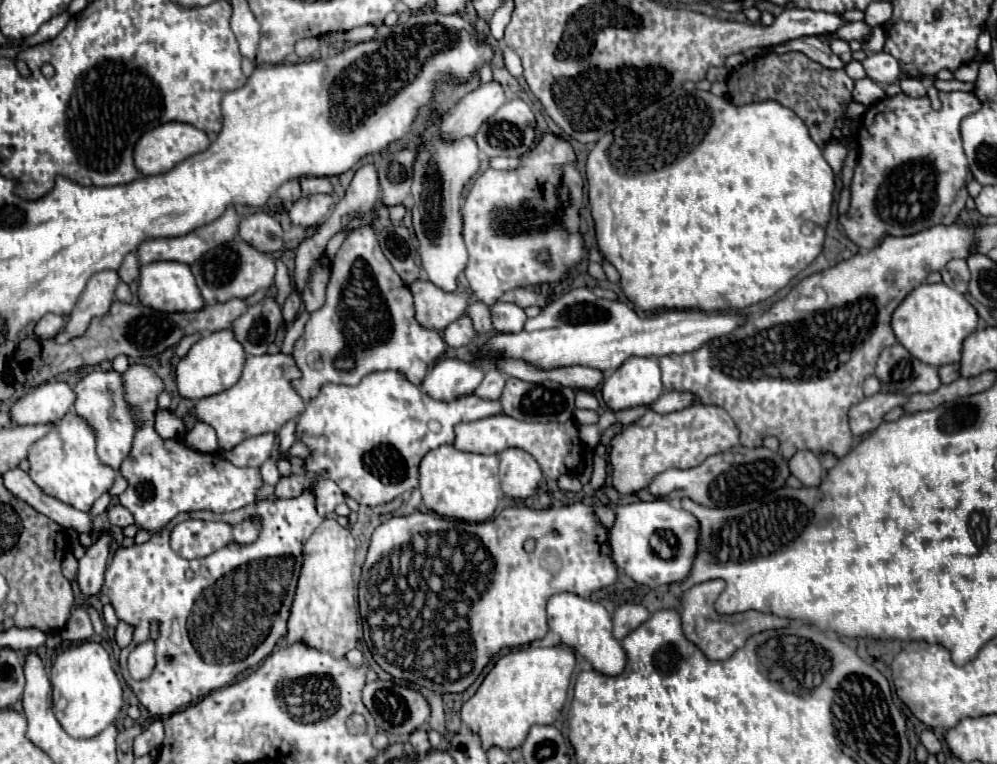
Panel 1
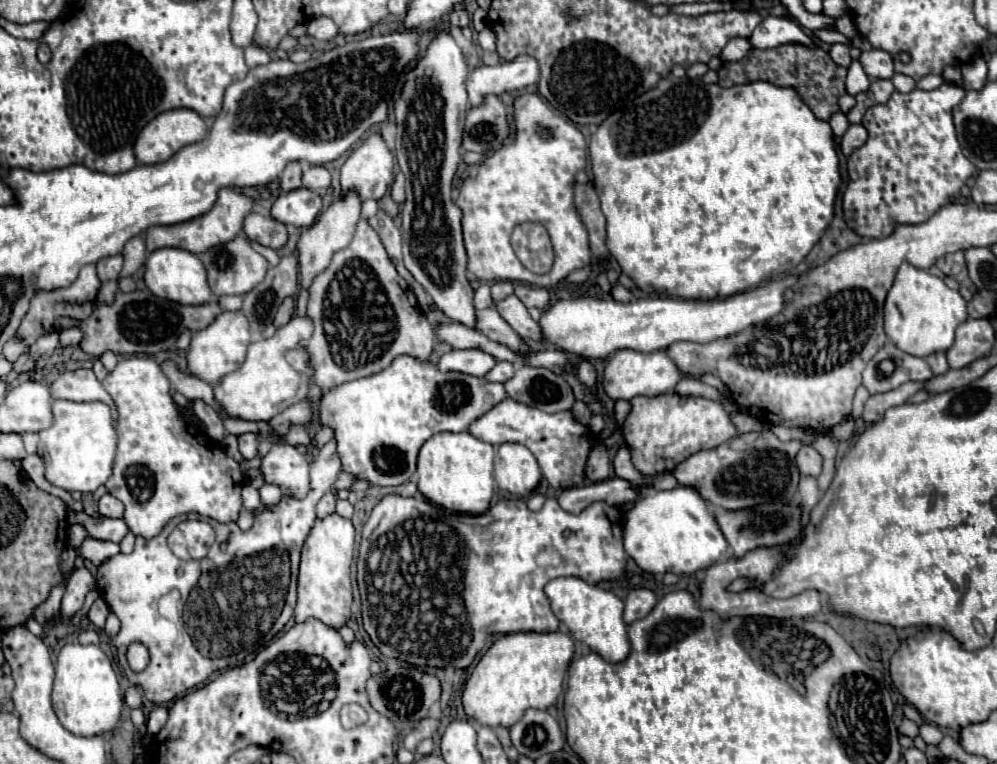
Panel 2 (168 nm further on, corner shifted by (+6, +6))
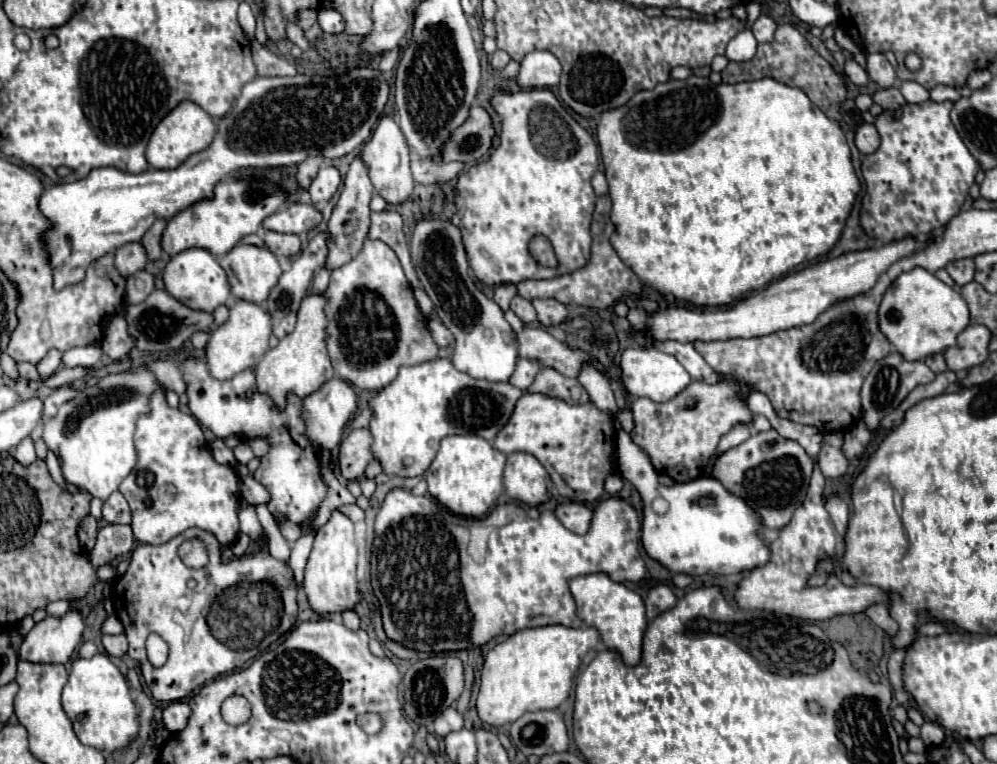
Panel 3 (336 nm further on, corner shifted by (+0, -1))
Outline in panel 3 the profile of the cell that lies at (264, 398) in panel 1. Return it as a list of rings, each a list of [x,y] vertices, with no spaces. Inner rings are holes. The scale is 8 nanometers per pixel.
[[[309,294],[303,298],[301,308],[297,312],[297,326],[295,330],[279,340],[279,344],[263,354],[259,364],[255,366],[255,388],[251,392],[263,392],[271,396],[275,408],[283,408],[287,404],[287,396],[307,398],[315,388],[321,388],[327,380],[335,374],[331,370],[331,362],[325,350],[325,298],[321,294]]]

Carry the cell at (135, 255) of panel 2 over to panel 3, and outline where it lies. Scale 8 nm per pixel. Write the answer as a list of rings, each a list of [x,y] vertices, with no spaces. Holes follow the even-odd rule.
[[[157,220],[157,222],[145,232],[145,236],[141,238],[141,244],[143,244],[143,248],[145,248],[145,252],[147,252],[147,256],[149,256],[151,262],[163,258],[161,234],[163,234],[163,230],[165,230],[165,224],[167,224],[165,220]]]

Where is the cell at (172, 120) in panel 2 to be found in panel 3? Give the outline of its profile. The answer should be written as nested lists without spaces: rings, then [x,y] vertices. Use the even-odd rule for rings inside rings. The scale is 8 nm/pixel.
[[[181,102],[153,130],[153,134],[151,134],[149,139],[149,146],[147,146],[147,152],[145,152],[145,158],[147,158],[149,166],[153,166],[157,170],[177,168],[191,154],[205,150],[211,144],[213,136],[215,136],[215,124],[211,122],[211,116],[205,110],[201,110],[197,104],[193,104],[193,102]]]

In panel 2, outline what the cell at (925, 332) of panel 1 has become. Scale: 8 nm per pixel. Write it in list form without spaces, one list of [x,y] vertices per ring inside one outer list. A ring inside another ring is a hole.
[[[903,263],[895,275],[895,281],[885,299],[885,333],[891,343],[895,343],[901,351],[913,353],[915,357],[927,357],[929,353],[947,351],[953,345],[955,329],[967,319],[967,303],[959,295],[959,291],[949,289],[943,279],[931,275],[929,271],[917,269],[911,263]]]

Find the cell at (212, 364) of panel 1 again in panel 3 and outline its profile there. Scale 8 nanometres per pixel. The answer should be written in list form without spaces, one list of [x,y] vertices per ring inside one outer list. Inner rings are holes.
[[[239,300],[235,306],[231,306],[229,320],[221,324],[217,330],[213,330],[209,336],[205,348],[205,362],[209,366],[211,376],[215,376],[217,380],[229,380],[235,374],[253,368],[267,352],[269,336],[271,336],[271,316],[261,306]]]

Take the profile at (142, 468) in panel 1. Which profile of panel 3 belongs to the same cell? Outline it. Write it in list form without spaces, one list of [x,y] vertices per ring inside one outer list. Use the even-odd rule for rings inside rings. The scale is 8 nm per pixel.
[[[159,386],[151,394],[149,414],[135,422],[137,464],[121,482],[119,492],[131,506],[131,528],[137,542],[165,544],[187,528],[203,528],[217,536],[223,546],[229,546],[239,534],[239,476],[231,466],[215,462],[199,422],[171,408],[165,398],[165,388]]]

